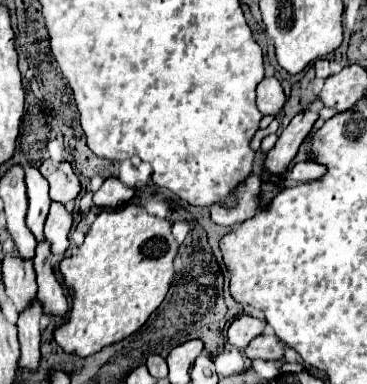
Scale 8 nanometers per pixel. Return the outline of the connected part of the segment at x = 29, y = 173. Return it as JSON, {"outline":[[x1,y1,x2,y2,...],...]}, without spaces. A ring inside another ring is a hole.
{"outline":[[25,166,25,182,27,182,27,196,29,196,27,226,37,240,43,240,43,224,51,204,47,182,33,166]]}

